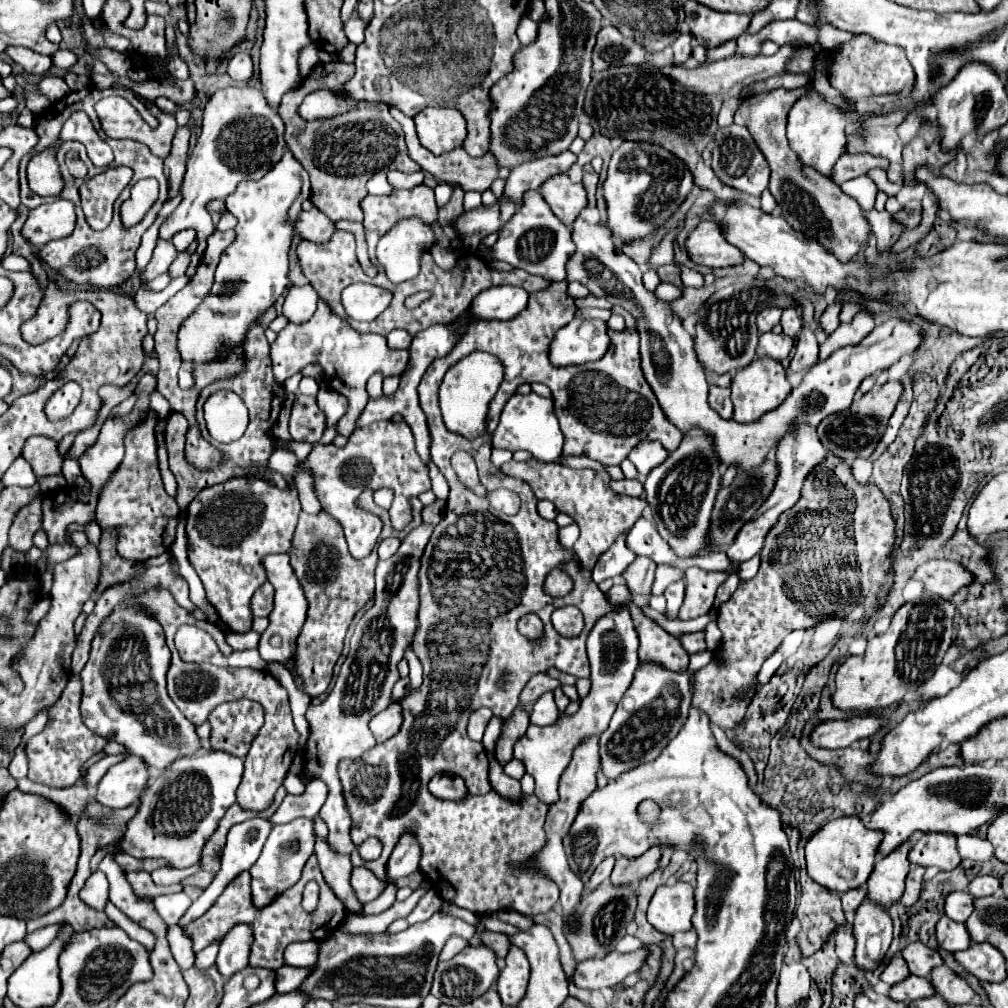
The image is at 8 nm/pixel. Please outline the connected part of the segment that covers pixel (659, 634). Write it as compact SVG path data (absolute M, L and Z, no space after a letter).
M630 606L632 620L640 638L640 660L654 660L670 670L686 670L688 652L672 638L666 630L662 630L652 618L644 616L642 610Z

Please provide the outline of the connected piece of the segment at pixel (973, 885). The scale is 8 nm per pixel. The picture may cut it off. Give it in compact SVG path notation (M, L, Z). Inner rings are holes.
M976 876L970 882L970 892L974 898L984 898L1000 890L1000 880L996 876Z

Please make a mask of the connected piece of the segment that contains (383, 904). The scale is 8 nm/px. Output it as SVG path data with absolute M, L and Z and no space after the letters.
M390 882L386 886L386 890L380 894L380 898L376 898L364 906L364 914L380 914L380 912L388 910L396 902L396 892L398 892L398 888L394 886L394 882Z

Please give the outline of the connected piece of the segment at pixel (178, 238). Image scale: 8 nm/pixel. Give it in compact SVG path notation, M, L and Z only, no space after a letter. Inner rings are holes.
M182 230L170 242L176 246L176 250L186 250L190 246L190 242L194 240L194 236L196 236L194 230Z

